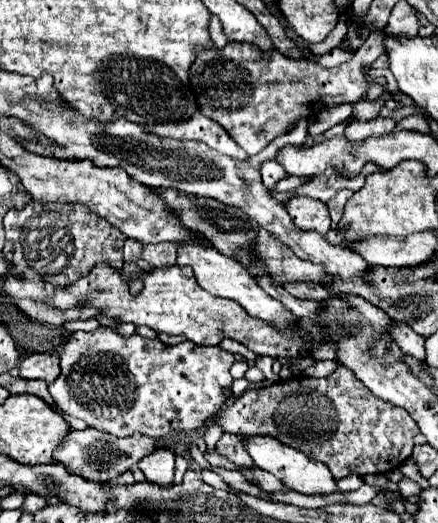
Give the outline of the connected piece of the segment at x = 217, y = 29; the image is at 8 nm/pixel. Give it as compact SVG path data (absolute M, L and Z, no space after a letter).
M211 16L211 28L209 28L209 32L211 32L211 40L215 42L217 48L223 48L223 46L229 42L227 36L223 34L223 28L221 28L219 20L217 20L215 16Z

